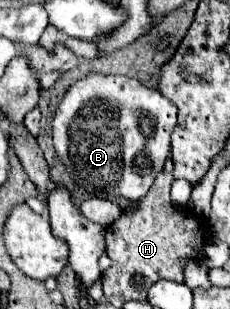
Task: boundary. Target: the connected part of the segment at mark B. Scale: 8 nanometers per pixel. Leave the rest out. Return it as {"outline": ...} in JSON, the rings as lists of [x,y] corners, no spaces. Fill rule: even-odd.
{"outline":[[[90,74],[70,86],[56,110],[52,126],[56,154],[78,186],[98,188],[110,198],[128,198],[136,202],[146,196],[156,174],[164,168],[164,162],[170,156],[170,134],[176,126],[176,106],[156,88],[146,88],[134,78]]]}

